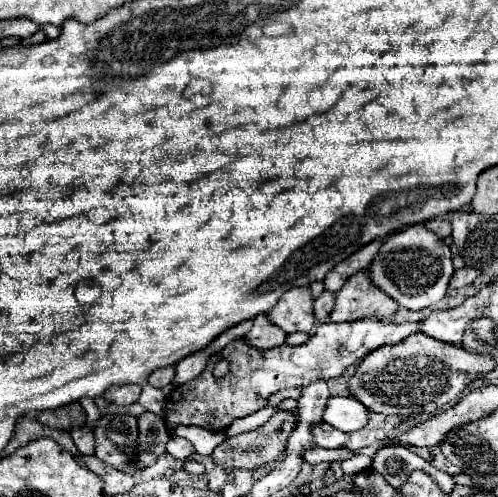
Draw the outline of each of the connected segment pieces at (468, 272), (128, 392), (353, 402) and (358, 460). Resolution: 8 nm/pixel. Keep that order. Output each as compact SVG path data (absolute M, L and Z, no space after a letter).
M462 268L462 270L456 270L454 276L452 276L452 282L450 282L450 288L460 288L472 283L482 272L476 270L476 268Z
M124 384L124 386L110 386L106 392L104 392L104 398L112 404L118 404L118 406L130 406L138 400L142 388L140 384Z
M330 396L328 404L324 408L322 420L330 426L334 426L336 430L344 430L344 432L356 432L362 426L366 426L368 422L368 410L364 404L360 404L356 398L348 396Z
M362 454L360 456L352 456L350 460L342 462L344 474L358 474L358 472L370 468L370 466L372 466L372 458L370 456L362 456Z

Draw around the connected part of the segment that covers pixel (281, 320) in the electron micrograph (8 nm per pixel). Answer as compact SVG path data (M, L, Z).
M304 286L292 288L266 314L266 318L272 324L276 324L278 328L282 328L286 334L310 332L316 324L316 320L312 318L312 302L314 302L314 298L312 298L308 286L306 288Z

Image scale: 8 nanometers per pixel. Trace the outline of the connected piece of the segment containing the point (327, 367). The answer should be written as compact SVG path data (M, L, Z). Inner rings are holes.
M362 318L342 324L324 322L316 328L316 334L302 346L282 344L272 350L256 350L244 340L234 340L220 354L210 356L206 370L198 378L176 386L170 392L164 404L166 428L170 432L176 426L200 426L214 432L226 430L236 418L250 416L264 408L270 394L290 386L304 386L312 382L312 378L338 378L348 366L356 364L368 352L384 344L396 344L412 332L418 332L416 324L384 324L378 318ZM220 356L230 362L230 372L224 378L214 378L212 368Z

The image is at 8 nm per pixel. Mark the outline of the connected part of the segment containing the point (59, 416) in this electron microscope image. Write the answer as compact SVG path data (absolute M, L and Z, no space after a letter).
M72 402L72 404L66 404L62 408L58 408L58 410L38 412L36 420L42 422L42 424L46 424L46 426L58 428L58 430L68 430L70 426L72 428L84 426L86 424L86 412L80 406L80 402Z

